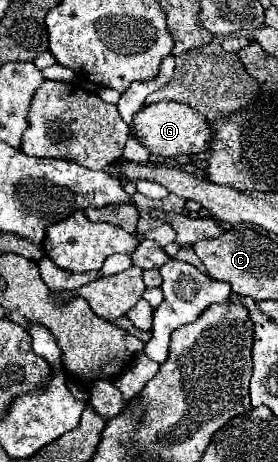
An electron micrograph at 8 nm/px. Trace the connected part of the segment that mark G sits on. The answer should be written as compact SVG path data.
M161 101L143 107L133 121L133 133L153 155L161 157L203 153L209 149L209 143L213 141L213 127L207 121L207 117L197 113L195 109L189 109L189 105L175 101Z

